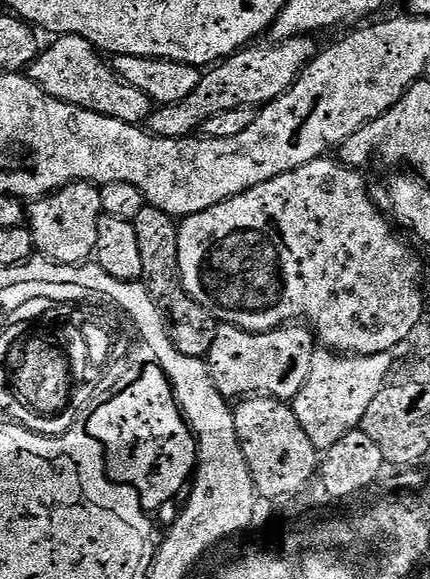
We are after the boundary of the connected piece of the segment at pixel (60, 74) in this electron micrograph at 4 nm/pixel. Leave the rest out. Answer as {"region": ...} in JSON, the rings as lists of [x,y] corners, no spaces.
{"region":[[[63,35],[61,38],[55,39],[54,42],[54,45],[39,55],[28,70],[30,78],[41,84],[50,96],[63,100],[67,104],[79,105],[82,108],[92,109],[93,112],[115,117],[126,124],[139,125],[149,117],[154,108],[154,102],[149,95],[122,79],[113,67],[111,69],[104,62],[103,58],[105,59],[105,57],[97,50],[96,46],[86,40],[85,37]]]}

